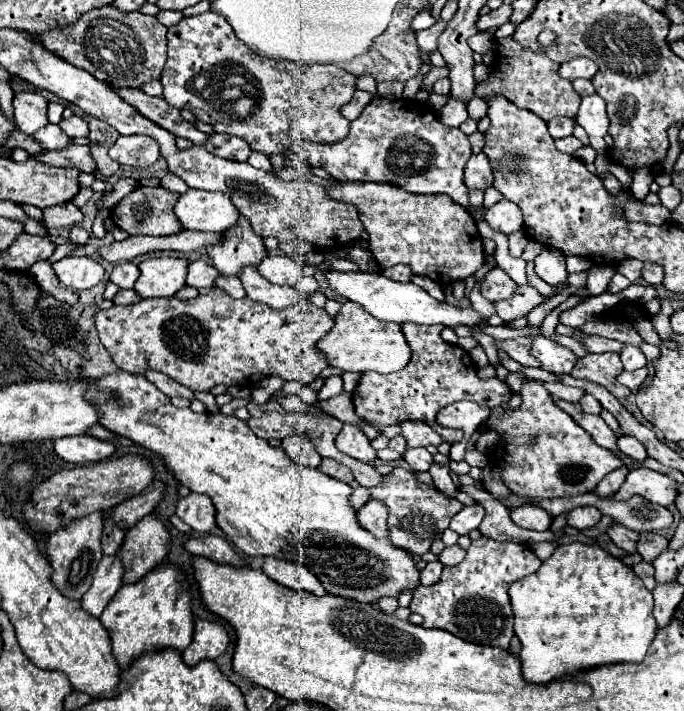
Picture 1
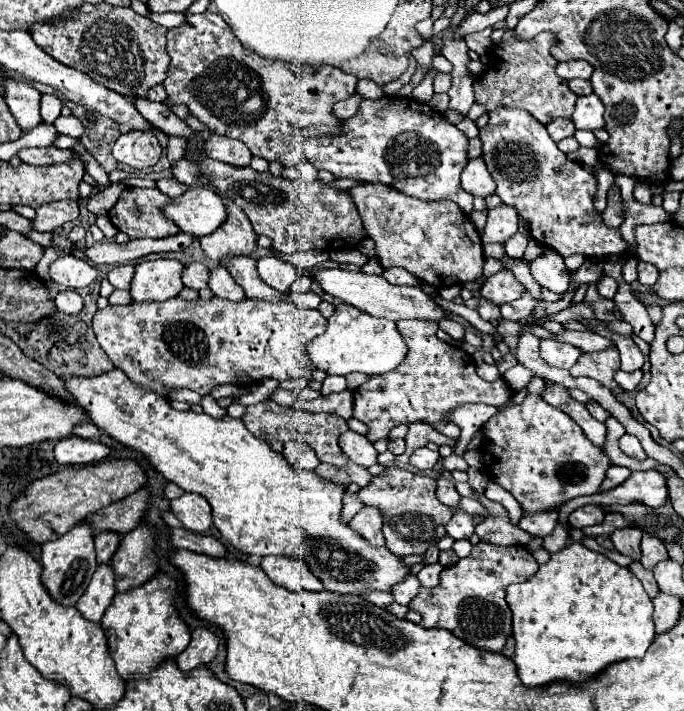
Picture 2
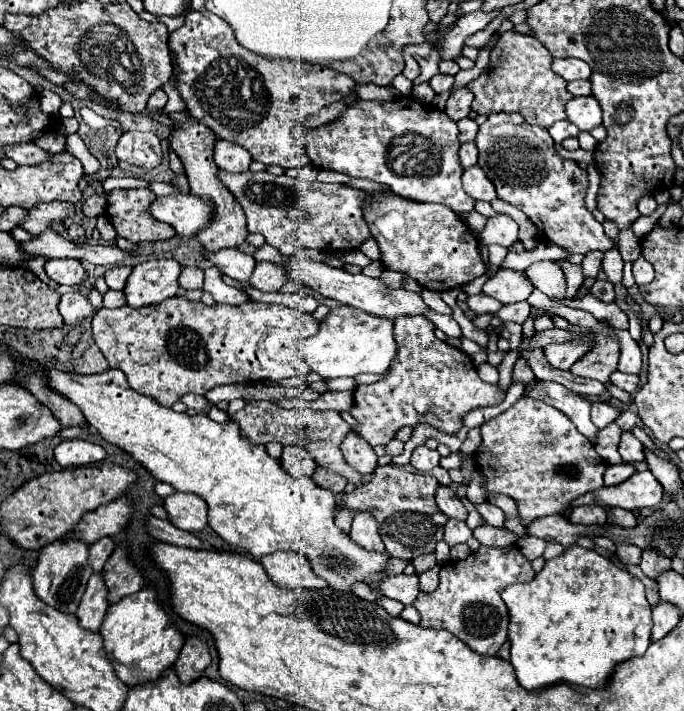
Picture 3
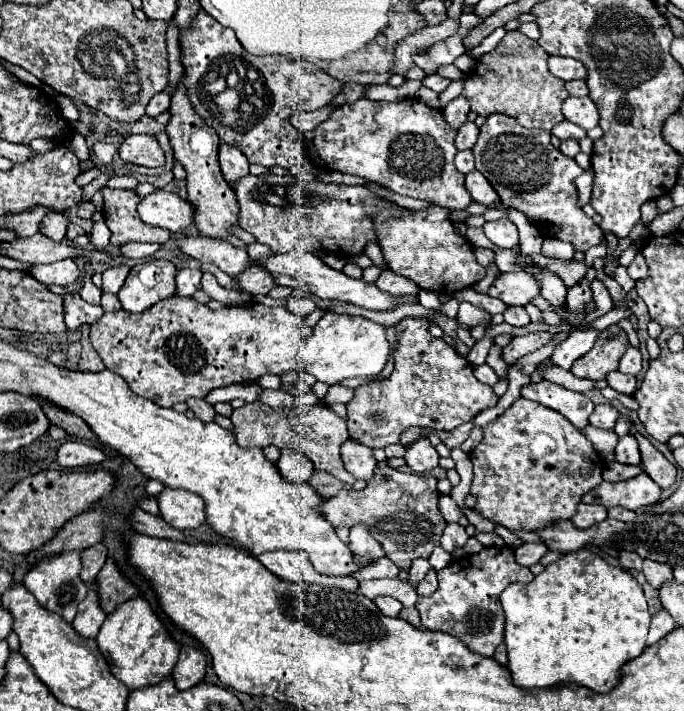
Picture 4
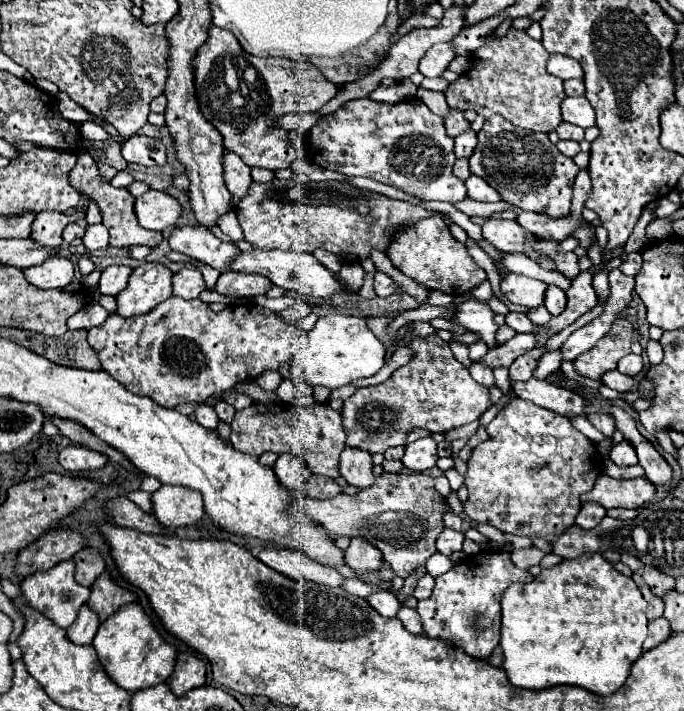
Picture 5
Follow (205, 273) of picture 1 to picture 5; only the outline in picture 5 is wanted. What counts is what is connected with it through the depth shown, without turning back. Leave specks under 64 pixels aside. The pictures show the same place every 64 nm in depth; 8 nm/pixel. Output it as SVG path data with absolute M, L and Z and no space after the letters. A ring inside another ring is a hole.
M184 266L180 272L174 274L174 294L180 298L198 298L198 294L204 290L204 280L198 268Z

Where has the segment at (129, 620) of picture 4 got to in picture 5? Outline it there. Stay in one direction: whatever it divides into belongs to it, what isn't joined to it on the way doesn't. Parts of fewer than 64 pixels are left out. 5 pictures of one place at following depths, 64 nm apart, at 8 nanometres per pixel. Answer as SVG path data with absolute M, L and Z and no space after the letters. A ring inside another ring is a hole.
M138 602L126 604L108 620L104 620L98 628L98 634L94 636L92 646L96 648L106 674L128 692L136 692L166 682L176 664L176 648L164 642L152 618L142 610Z

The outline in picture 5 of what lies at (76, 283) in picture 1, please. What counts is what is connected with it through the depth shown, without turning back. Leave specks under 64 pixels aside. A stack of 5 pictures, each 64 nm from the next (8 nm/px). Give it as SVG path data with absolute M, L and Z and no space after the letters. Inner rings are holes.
M52 258L44 264L24 270L26 280L38 288L62 288L74 278L74 264L70 258Z

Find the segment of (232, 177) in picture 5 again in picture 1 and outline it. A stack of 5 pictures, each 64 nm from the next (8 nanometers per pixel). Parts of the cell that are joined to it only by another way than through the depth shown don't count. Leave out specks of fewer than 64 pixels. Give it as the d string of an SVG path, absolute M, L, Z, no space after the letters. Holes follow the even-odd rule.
M212 134L212 138L206 142L206 150L214 156L226 158L226 160L248 160L250 148L246 140L240 140L238 136L228 134Z

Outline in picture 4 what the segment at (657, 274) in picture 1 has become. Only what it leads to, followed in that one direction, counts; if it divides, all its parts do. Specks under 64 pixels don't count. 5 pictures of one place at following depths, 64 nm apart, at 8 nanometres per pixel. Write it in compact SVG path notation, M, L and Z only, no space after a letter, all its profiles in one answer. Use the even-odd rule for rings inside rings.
M636 254L634 262L628 266L628 274L632 276L632 280L648 278L648 266L646 266L646 260L644 260L642 254Z

